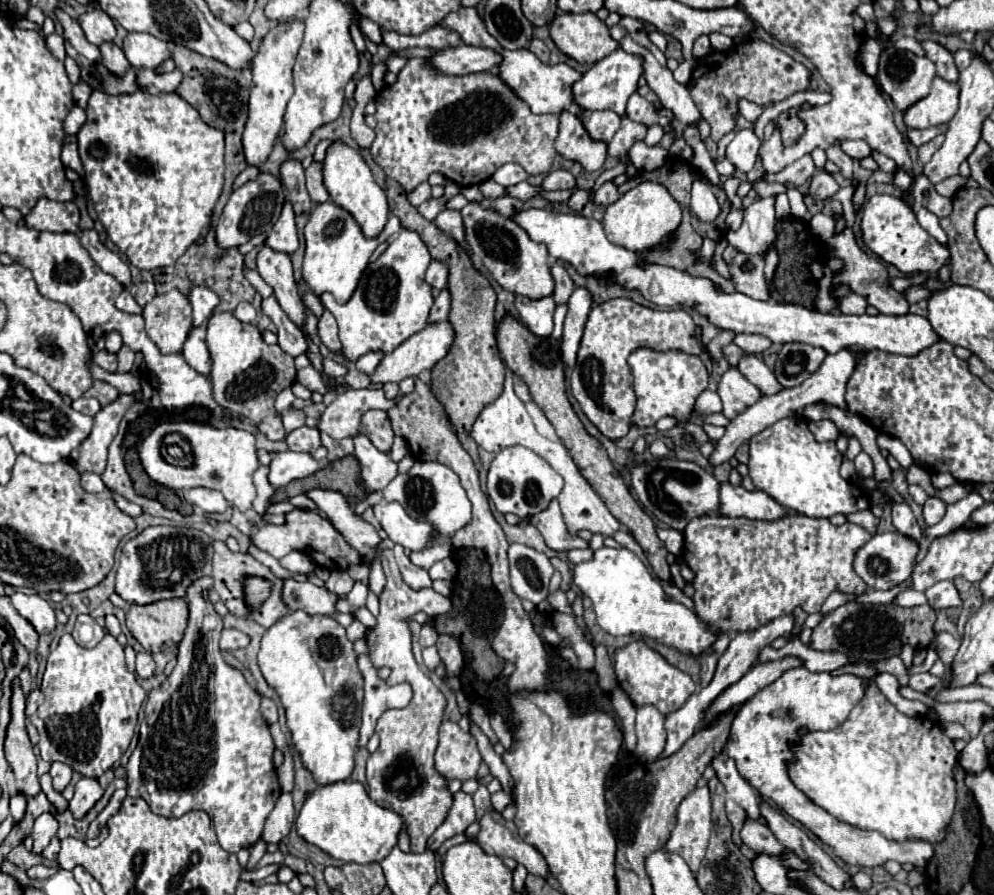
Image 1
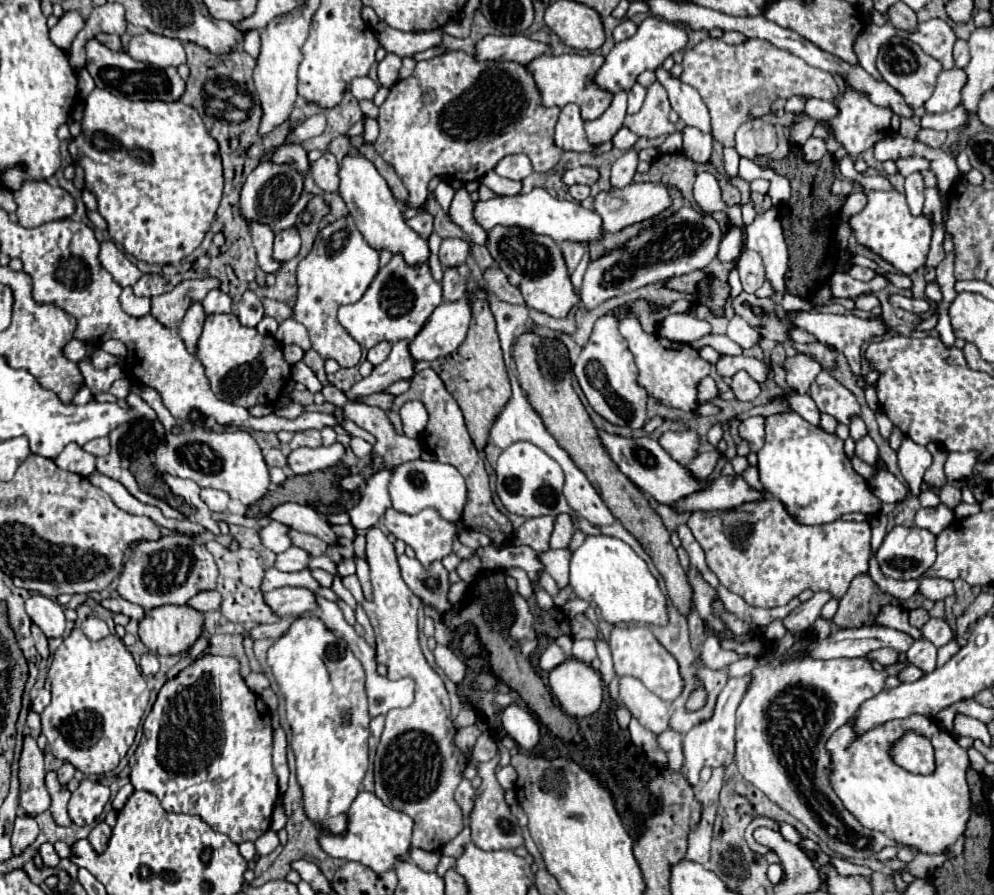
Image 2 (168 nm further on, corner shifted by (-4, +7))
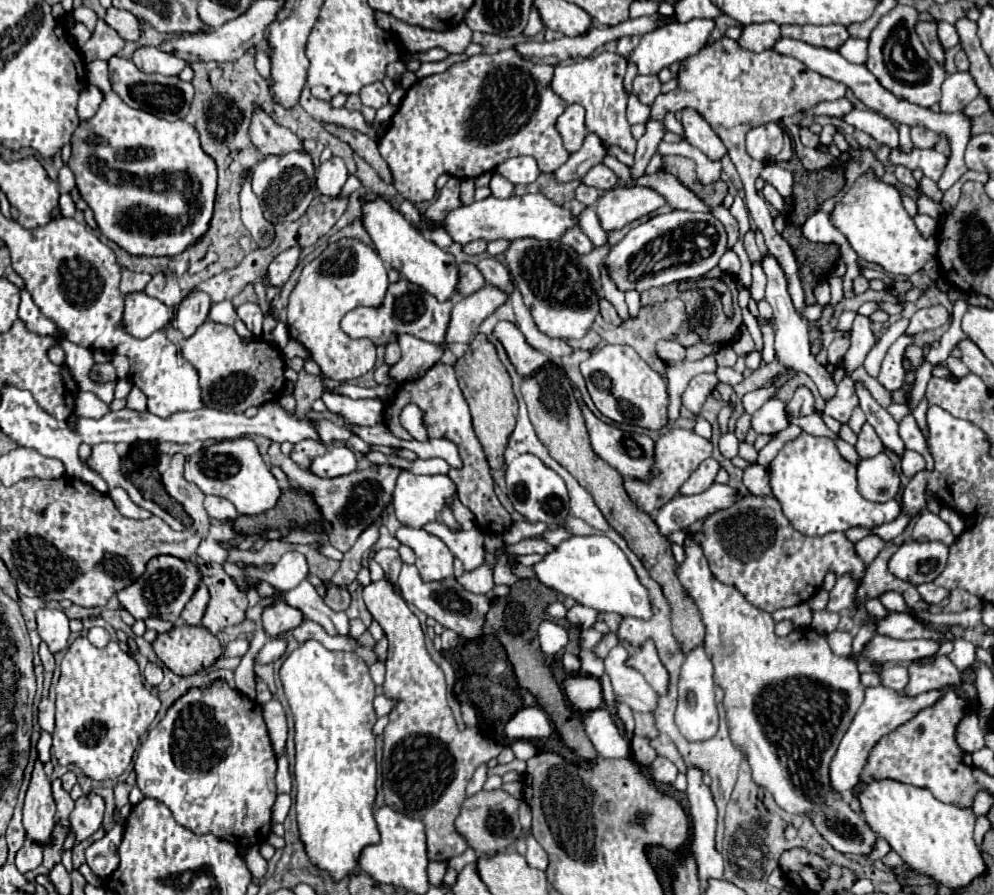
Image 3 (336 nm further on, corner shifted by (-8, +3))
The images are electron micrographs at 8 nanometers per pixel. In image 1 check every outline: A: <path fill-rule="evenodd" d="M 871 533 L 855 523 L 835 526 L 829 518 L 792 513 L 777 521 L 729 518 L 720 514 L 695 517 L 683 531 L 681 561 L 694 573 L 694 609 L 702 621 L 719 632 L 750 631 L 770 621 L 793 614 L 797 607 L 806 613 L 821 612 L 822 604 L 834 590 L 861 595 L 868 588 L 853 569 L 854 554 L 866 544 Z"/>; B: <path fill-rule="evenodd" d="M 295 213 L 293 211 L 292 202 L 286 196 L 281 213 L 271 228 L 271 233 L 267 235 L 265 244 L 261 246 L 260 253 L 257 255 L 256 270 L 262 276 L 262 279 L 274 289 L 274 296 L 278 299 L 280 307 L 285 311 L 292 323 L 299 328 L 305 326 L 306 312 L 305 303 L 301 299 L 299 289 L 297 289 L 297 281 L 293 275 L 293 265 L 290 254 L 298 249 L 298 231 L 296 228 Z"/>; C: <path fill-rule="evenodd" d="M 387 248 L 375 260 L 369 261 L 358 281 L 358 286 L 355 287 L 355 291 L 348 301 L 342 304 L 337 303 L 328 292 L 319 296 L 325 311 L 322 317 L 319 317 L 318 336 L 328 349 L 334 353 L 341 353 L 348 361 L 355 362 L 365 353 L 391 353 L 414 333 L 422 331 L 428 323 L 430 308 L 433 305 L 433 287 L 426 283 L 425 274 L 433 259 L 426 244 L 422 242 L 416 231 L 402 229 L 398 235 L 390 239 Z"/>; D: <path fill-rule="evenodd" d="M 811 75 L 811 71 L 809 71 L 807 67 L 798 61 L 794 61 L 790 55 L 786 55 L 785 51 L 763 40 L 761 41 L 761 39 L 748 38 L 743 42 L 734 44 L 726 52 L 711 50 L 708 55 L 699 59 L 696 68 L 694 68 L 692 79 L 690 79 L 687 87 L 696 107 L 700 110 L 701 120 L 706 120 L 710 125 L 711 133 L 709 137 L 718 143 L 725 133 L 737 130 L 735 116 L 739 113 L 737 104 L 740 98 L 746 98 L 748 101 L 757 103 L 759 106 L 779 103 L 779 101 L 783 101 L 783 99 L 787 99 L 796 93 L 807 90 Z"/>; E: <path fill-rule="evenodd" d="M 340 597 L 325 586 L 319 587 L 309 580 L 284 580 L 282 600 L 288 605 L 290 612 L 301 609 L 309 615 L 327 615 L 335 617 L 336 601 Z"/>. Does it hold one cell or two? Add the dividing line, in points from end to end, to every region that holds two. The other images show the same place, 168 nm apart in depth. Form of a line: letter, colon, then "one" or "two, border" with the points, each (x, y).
A: one
B: two, border (264, 245), (267, 244), (275, 250), (281, 250), (289, 254)
C: two, border (325, 310), (333, 316), (336, 322), (338, 339), (342, 348), (341, 352)
D: one
E: one

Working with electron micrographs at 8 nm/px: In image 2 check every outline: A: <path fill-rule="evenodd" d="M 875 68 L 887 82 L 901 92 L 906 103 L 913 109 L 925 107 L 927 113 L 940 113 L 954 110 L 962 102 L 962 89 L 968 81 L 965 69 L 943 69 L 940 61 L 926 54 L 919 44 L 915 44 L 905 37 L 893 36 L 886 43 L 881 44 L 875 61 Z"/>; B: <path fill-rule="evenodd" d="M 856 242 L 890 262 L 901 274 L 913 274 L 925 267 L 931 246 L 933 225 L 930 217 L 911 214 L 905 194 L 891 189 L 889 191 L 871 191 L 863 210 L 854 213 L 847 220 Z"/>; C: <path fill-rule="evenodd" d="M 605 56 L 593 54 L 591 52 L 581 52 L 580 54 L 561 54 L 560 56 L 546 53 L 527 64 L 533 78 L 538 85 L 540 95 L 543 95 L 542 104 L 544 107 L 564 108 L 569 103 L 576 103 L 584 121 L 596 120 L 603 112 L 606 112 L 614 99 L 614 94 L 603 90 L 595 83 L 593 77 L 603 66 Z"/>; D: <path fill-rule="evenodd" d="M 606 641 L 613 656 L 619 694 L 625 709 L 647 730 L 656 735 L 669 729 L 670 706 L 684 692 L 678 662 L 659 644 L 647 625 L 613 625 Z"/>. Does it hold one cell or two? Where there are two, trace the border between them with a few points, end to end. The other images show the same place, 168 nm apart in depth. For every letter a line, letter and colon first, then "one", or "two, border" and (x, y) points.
A: two, border (942, 68), (936, 78), (933, 92), (924, 105)
B: one
C: one
D: two, border (618, 677), (620, 675), (633, 675), (637, 677), (668, 705)

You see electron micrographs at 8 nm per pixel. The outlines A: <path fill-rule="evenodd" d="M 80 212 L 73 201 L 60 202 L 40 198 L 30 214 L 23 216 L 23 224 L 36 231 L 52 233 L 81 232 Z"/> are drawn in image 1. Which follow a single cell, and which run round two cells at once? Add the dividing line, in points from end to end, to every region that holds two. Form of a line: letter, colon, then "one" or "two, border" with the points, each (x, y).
A: one

